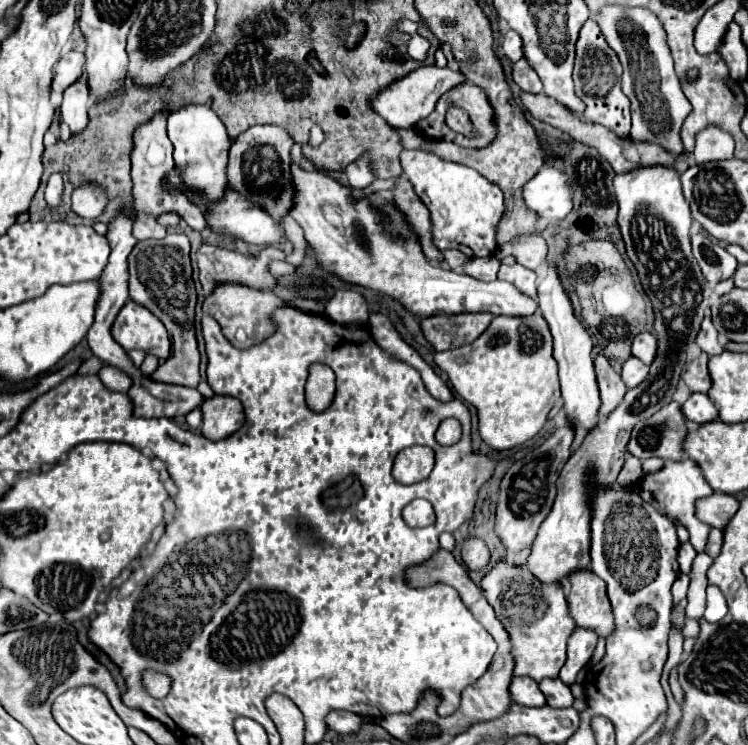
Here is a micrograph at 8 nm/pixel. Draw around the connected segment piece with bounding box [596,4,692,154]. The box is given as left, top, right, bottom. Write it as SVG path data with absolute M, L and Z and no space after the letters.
M612 4L602 6L602 10L596 14L596 22L606 36L606 42L618 54L624 66L622 90L632 102L630 136L636 140L658 142L672 154L682 154L684 146L680 140L680 126L690 114L692 106L684 96L678 76L674 72L674 62L666 44L666 30L662 22L656 18L656 14L644 8Z

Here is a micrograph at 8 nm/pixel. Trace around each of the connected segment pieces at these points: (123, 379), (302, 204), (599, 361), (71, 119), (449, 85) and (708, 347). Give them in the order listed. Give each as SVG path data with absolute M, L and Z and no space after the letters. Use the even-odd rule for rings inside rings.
M104 366L98 372L98 376L106 384L106 388L114 392L128 392L128 388L132 386L132 376L126 374L124 370L118 370L116 366Z
M292 162L290 170L294 180L292 184L296 188L290 214L294 214L296 222L302 226L304 236L316 250L316 258L324 270L334 272L352 284L396 296L412 314L418 316L430 316L438 312L490 312L496 316L530 316L538 310L538 304L516 290L510 282L480 282L468 274L458 274L428 262L418 242L418 234L414 234L404 214L392 204L390 190L360 196L354 192L354 188L340 184L320 168L308 172ZM326 200L340 210L344 220L342 228L332 226L324 218L320 206Z
M596 356L594 358L594 366L596 366L596 378L598 378L598 386L600 386L600 396L602 396L602 408L600 408L600 416L606 418L624 398L626 394L626 384L622 382L620 374L614 372L614 368L610 366L608 358L604 356Z
M76 82L64 90L60 120L70 128L70 134L80 134L88 126L88 106L90 88L86 84Z
M422 66L422 68L414 70L412 74L404 76L402 80L392 82L380 94L376 94L372 104L374 104L374 110L382 118L386 118L392 126L396 126L396 128L414 128L420 120L424 120L426 116L432 114L432 110L436 108L436 102L442 94L446 94L448 90L456 88L462 82L466 82L466 78L460 70L438 68L438 66Z
M706 316L704 318L704 322L702 322L702 326L700 326L700 332L698 332L698 336L696 336L696 342L698 342L698 346L706 352L706 354L720 354L722 350L724 350L724 346L720 344L720 340L718 340L718 332L716 332L716 328L712 326L712 320L710 320L710 316Z

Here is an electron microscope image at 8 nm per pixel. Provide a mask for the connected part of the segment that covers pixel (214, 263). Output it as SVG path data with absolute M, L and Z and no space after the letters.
M202 244L196 252L196 258L198 258L198 268L200 268L200 284L204 288L204 294L210 294L214 290L214 286L220 282L238 282L238 284L246 284L252 288L270 290L276 284L276 278L268 272L268 262L270 260L284 260L286 254L282 250L278 250L276 246L266 246L256 258L248 258L248 256L242 256L232 250Z

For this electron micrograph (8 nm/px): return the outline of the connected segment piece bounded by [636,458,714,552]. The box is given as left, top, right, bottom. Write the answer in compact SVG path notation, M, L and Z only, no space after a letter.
M684 458L680 462L670 462L668 460L660 472L644 476L642 484L636 486L636 490L640 492L640 496L644 500L648 500L652 496L652 502L654 502L656 510L666 514L672 522L682 524L690 532L690 544L694 546L696 552L702 552L706 548L708 534L710 534L712 528L696 518L696 500L714 494L714 490L708 486L708 482L704 482L704 474L702 474L700 466L696 466L696 462L692 462L690 458Z

